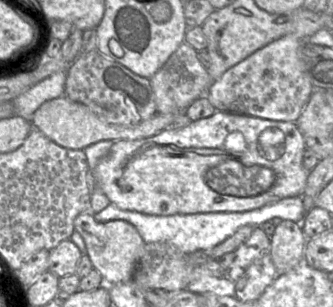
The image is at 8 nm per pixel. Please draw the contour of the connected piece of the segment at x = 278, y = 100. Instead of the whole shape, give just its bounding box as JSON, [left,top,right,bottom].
[205,35,314,122]

